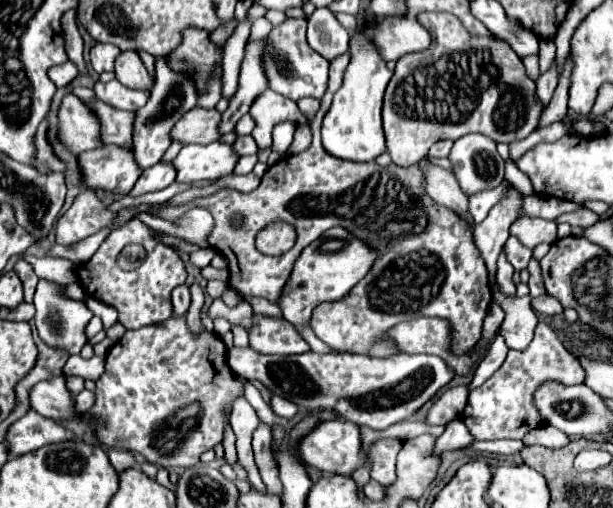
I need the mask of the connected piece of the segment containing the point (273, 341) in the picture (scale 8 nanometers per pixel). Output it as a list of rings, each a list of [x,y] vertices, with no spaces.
[[[257,314],[253,330],[249,330],[249,346],[259,354],[305,354],[309,344],[301,338],[291,322]]]

